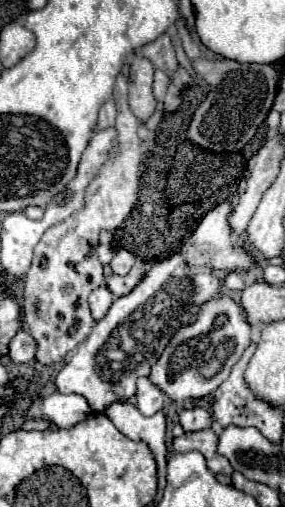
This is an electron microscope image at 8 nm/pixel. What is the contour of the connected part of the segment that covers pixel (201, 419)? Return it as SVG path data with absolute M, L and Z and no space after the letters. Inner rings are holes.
M195 407L195 409L185 409L179 413L179 423L185 431L201 431L211 427L211 413Z

